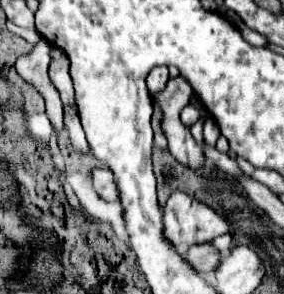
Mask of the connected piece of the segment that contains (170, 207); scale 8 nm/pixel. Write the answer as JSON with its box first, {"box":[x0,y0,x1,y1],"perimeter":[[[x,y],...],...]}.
{"box":[163,190,231,246],"perimeter":[[[179,190],[169,196],[163,208],[163,222],[167,240],[175,246],[205,244],[231,232],[229,222],[213,208]]]}

